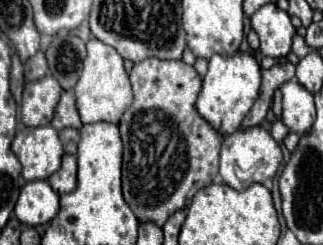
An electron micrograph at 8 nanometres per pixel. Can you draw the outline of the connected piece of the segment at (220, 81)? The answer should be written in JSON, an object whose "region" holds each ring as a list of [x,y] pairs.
{"region":[[[238,53],[232,57],[214,55],[208,63],[208,73],[202,79],[202,91],[196,101],[196,111],[202,119],[206,119],[222,137],[238,131],[246,113],[254,105],[260,89],[262,73],[252,53]]]}

